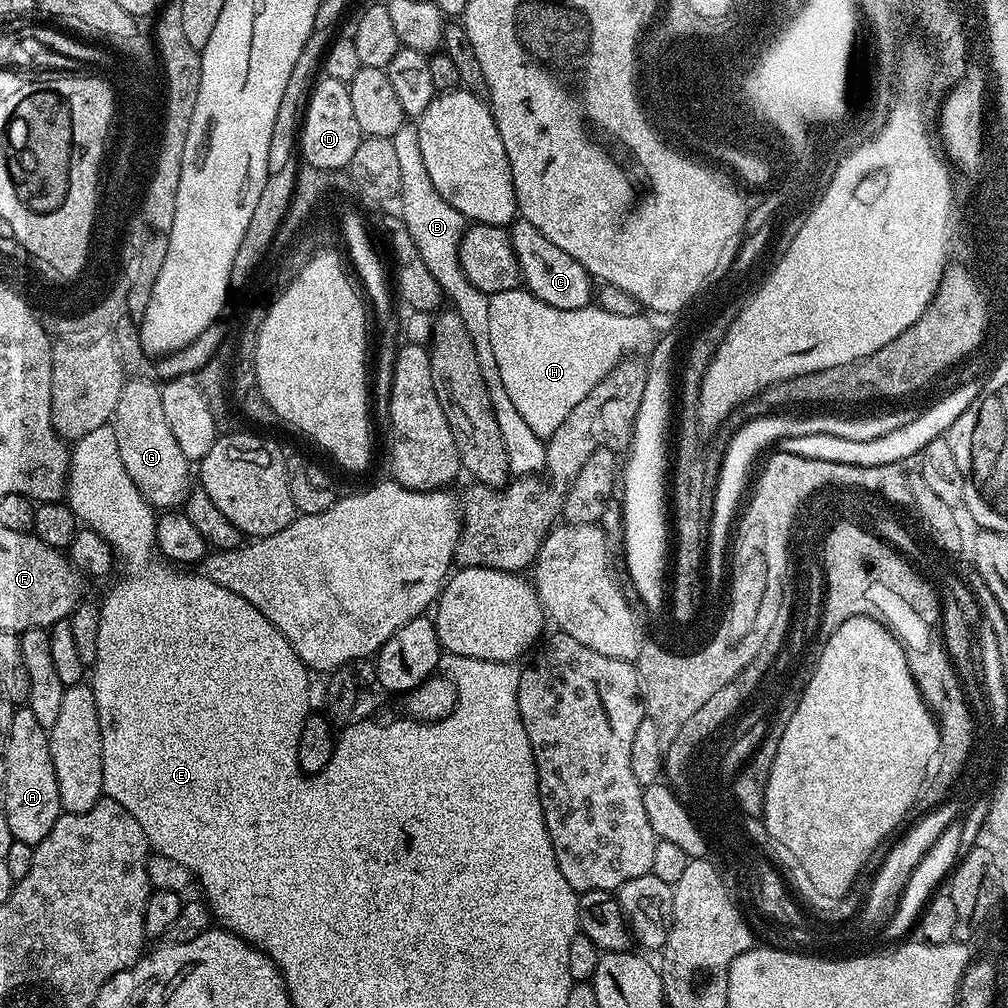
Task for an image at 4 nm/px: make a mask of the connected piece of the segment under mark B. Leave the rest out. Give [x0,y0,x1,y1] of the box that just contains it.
[391,126,547,477]

